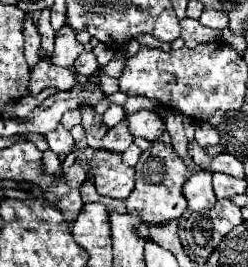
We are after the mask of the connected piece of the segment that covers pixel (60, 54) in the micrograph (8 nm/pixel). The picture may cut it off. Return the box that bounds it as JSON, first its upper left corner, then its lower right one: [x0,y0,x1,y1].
[52,26,84,66]

